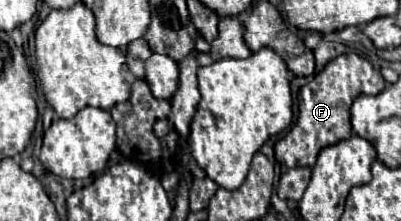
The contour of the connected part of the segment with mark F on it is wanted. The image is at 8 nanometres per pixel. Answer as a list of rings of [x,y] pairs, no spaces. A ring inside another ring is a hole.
[[[341,54],[333,58],[315,78],[313,82],[305,84],[299,91],[298,109],[299,116],[295,126],[287,132],[285,138],[277,140],[275,144],[275,158],[293,168],[293,166],[315,166],[317,154],[339,140],[351,136],[351,122],[349,110],[353,100],[361,94],[379,94],[385,88],[385,80],[375,68],[361,58],[359,54]]]

